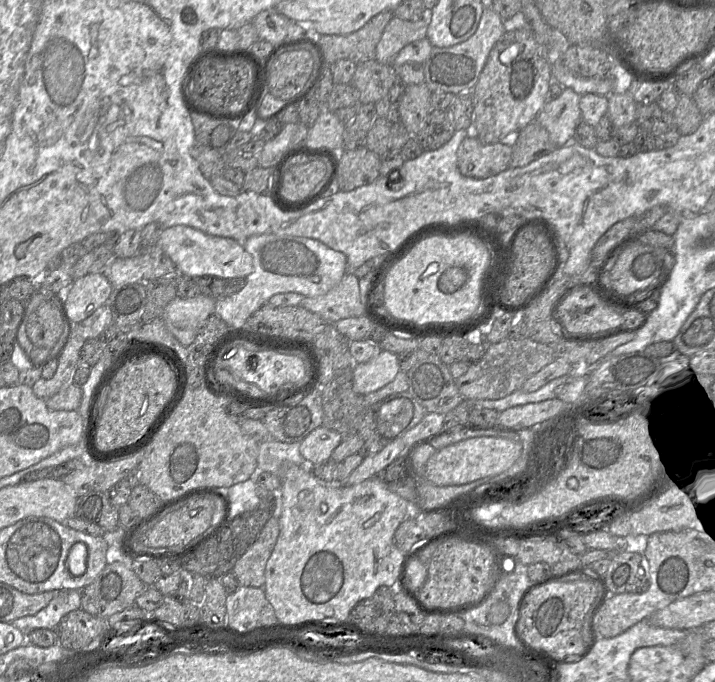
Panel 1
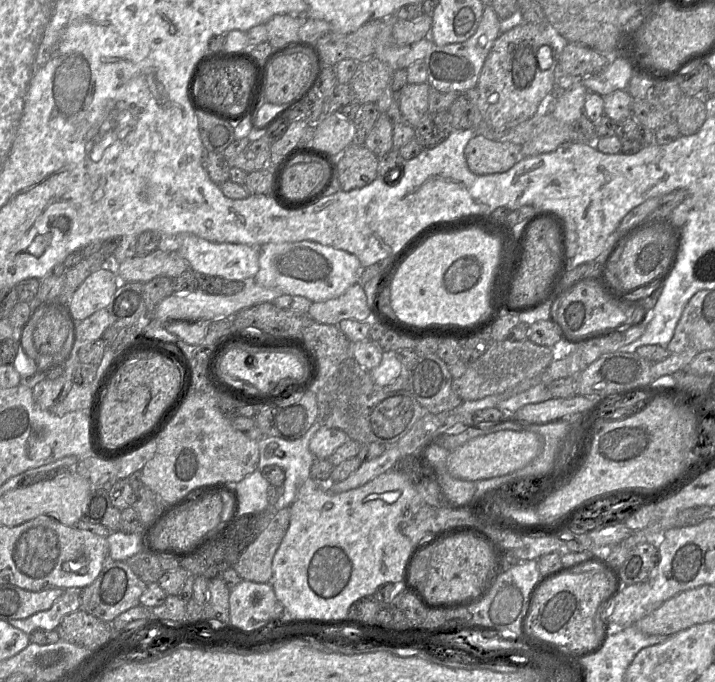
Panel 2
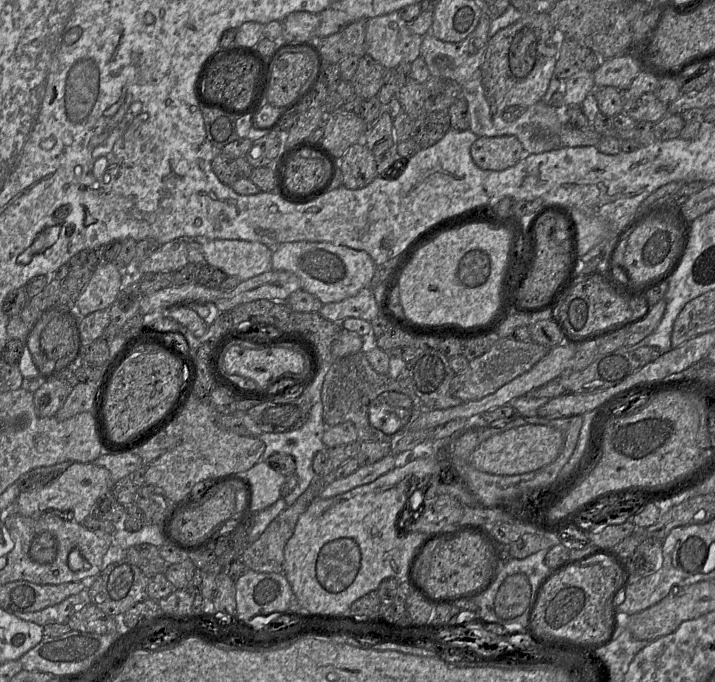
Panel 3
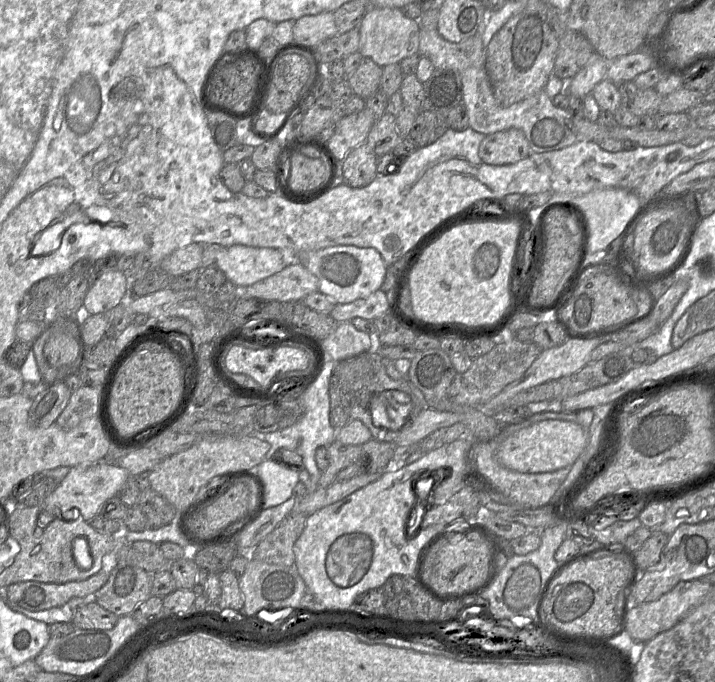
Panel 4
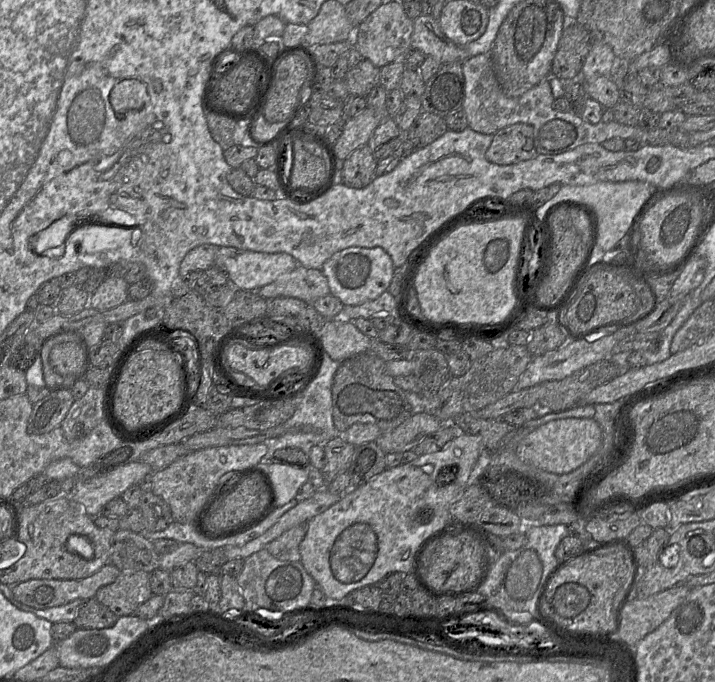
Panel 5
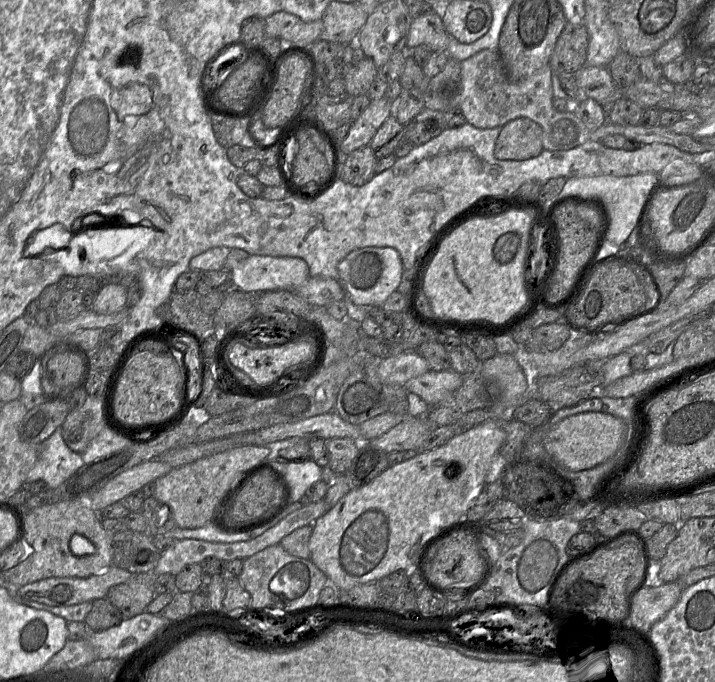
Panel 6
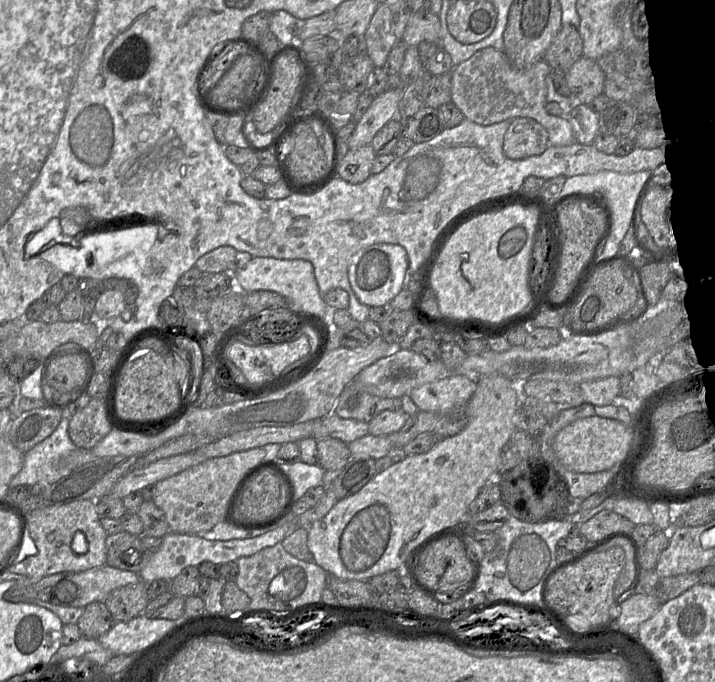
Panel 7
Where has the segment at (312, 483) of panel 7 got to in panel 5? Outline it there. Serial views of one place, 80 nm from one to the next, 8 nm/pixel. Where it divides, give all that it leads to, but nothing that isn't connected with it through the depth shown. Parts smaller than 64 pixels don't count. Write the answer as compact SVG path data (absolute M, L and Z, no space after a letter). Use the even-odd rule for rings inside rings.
M260 463L269 474L276 494L276 507L280 507L295 498L300 487L308 480L308 466L289 463Z

